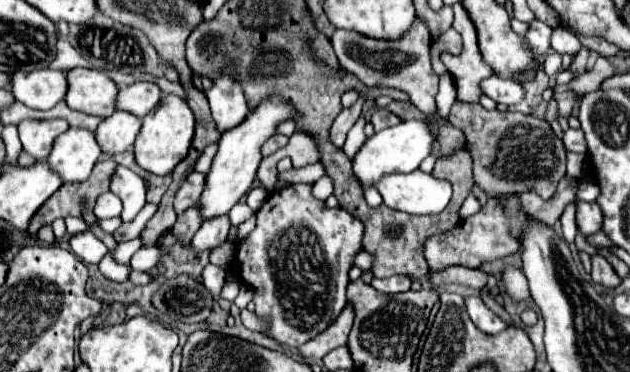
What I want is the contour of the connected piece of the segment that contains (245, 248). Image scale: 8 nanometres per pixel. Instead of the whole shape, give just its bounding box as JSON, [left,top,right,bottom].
[235,185,363,347]

